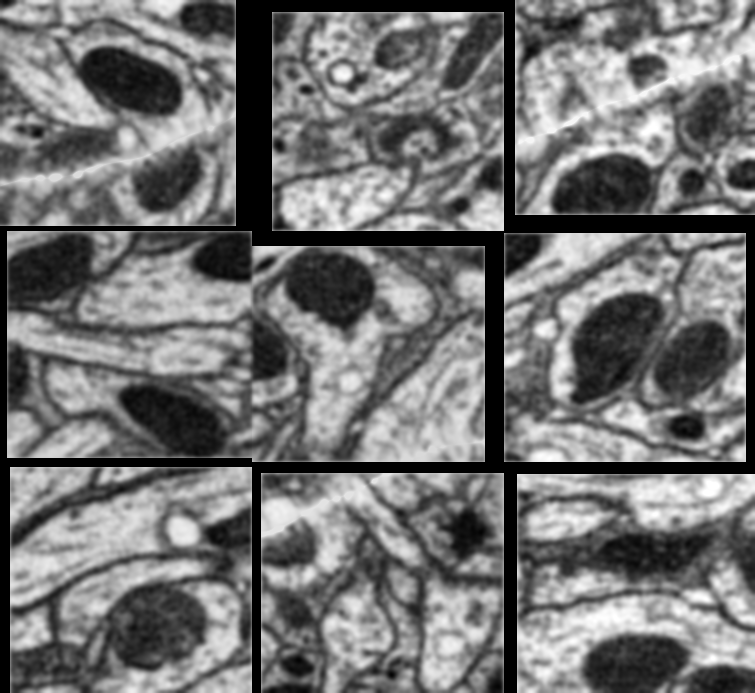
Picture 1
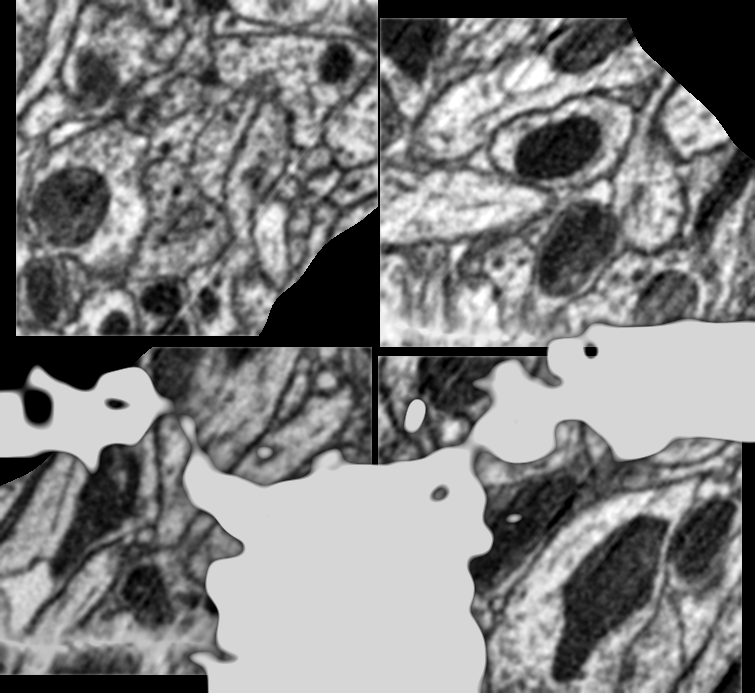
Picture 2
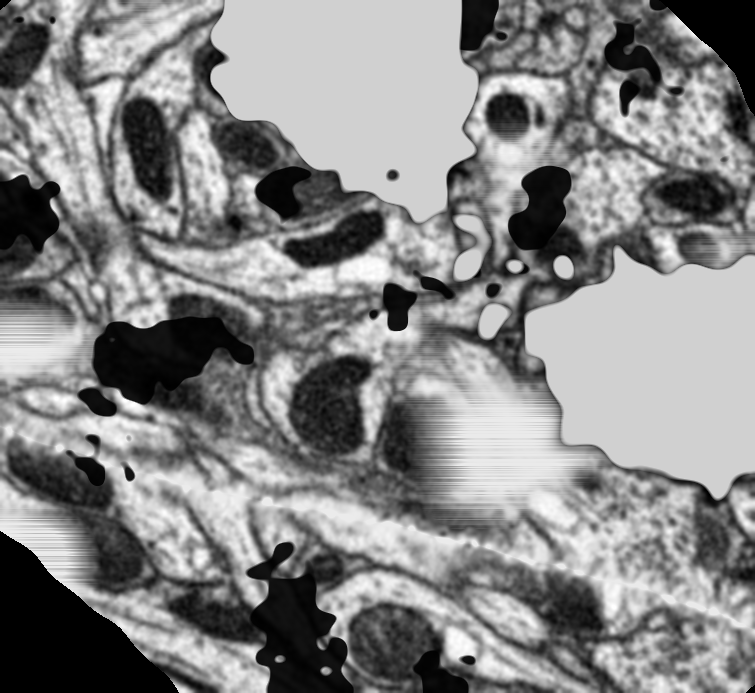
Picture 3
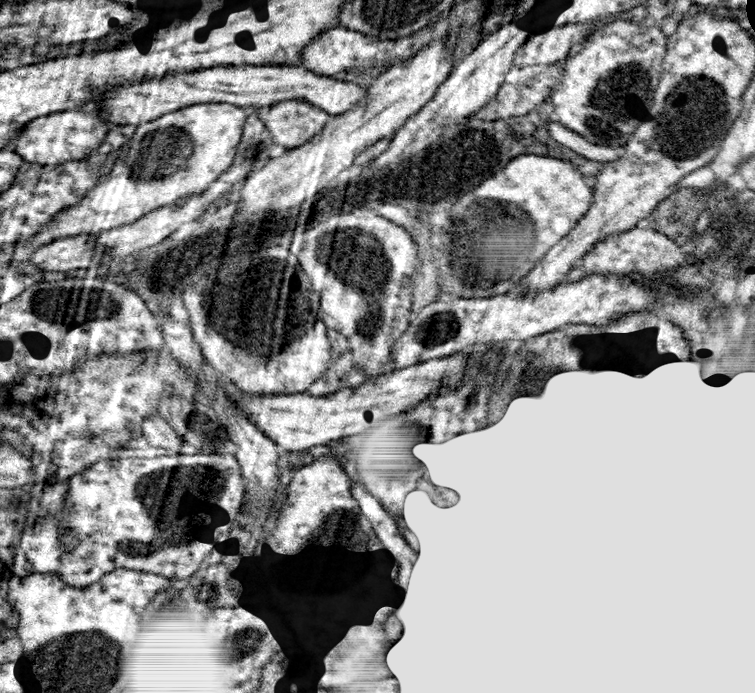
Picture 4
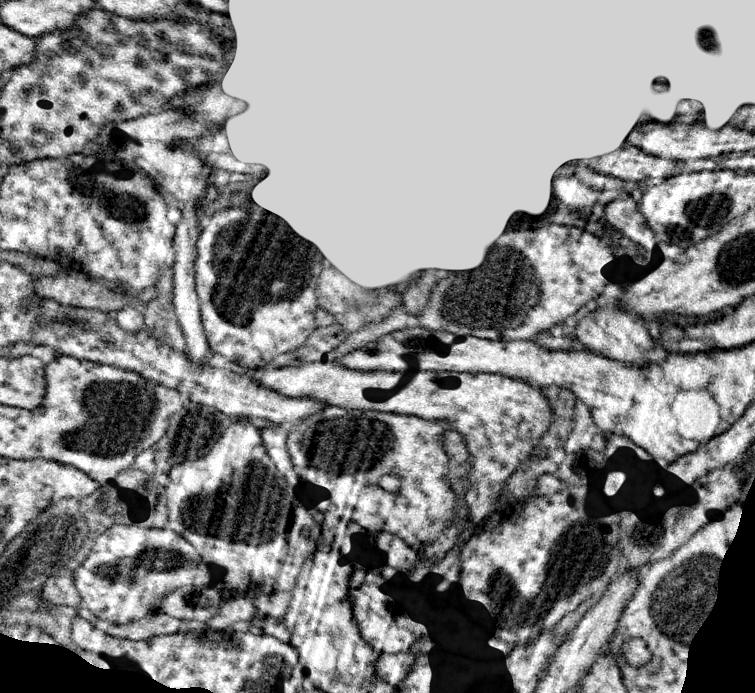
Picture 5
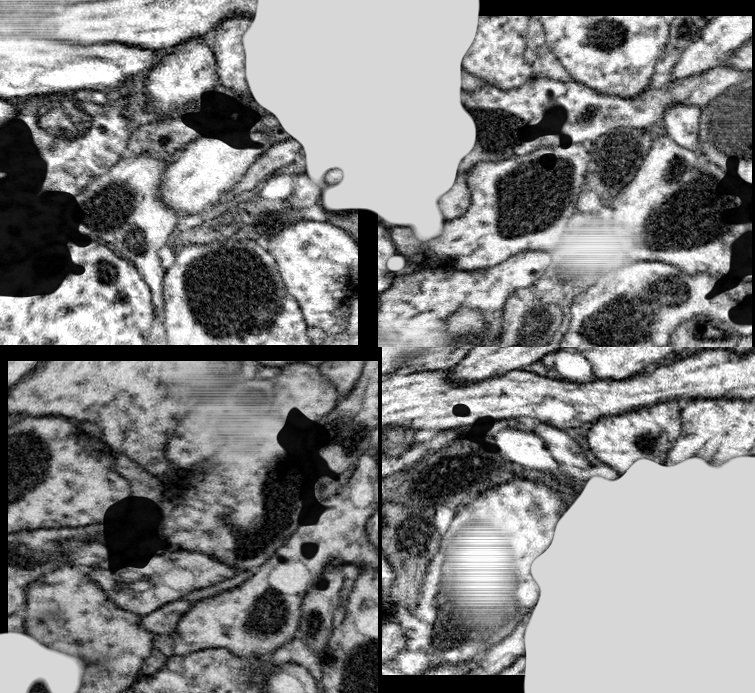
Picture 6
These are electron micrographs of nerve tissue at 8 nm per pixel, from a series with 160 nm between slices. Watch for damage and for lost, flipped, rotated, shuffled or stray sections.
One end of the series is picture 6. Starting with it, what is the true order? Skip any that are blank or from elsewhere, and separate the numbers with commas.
6, 5, 4, 3, 1, 2

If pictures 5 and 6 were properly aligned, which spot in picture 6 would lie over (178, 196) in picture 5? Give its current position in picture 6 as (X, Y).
(139, 256)

